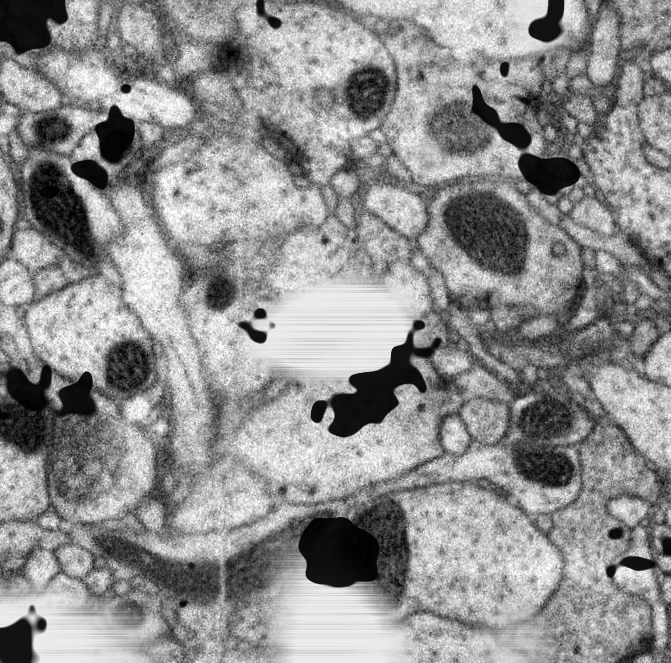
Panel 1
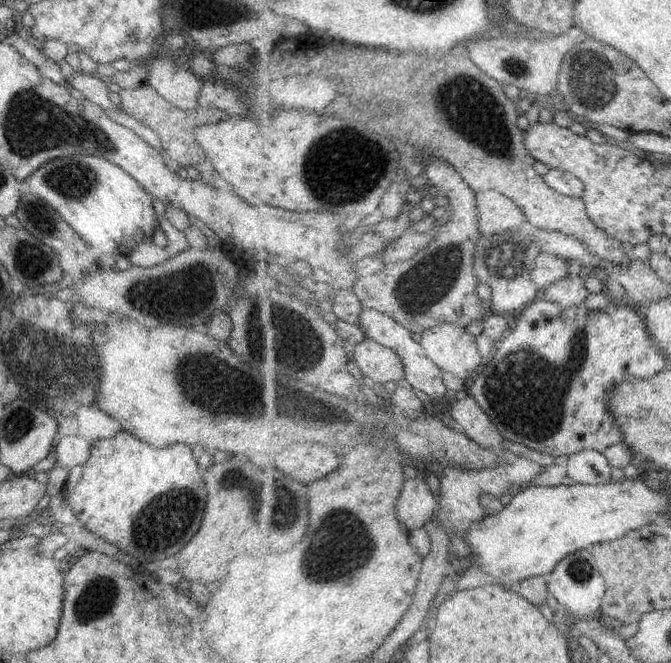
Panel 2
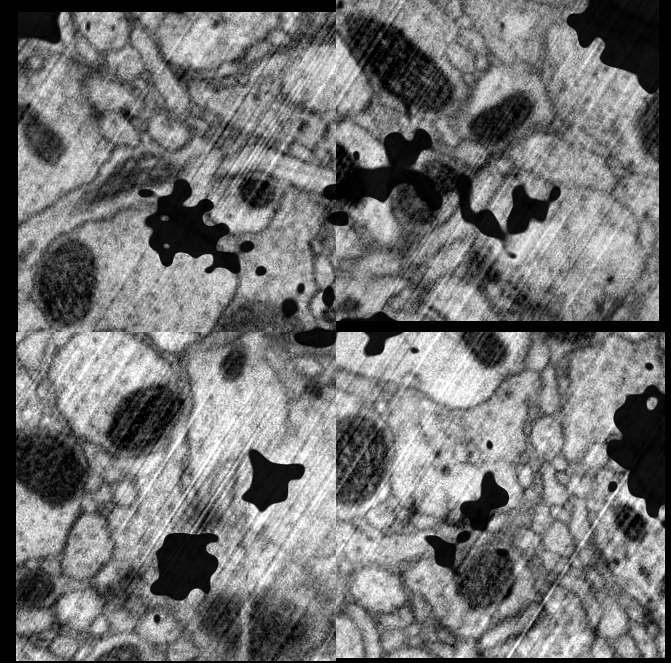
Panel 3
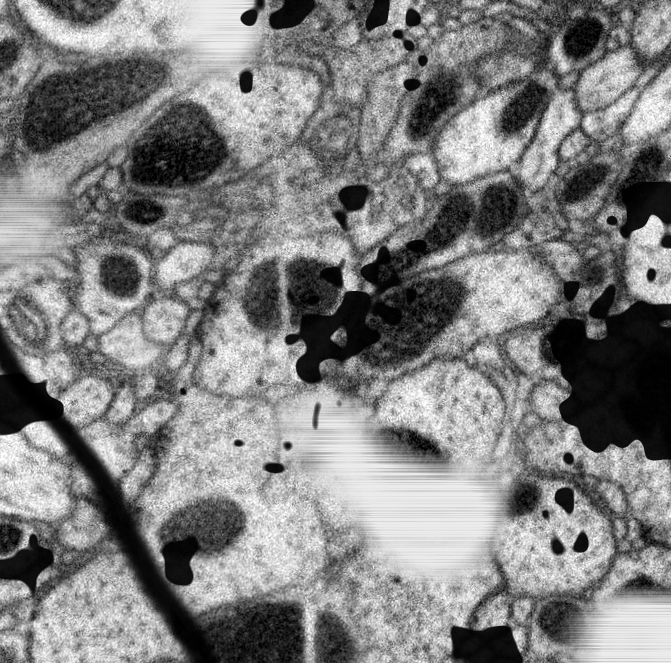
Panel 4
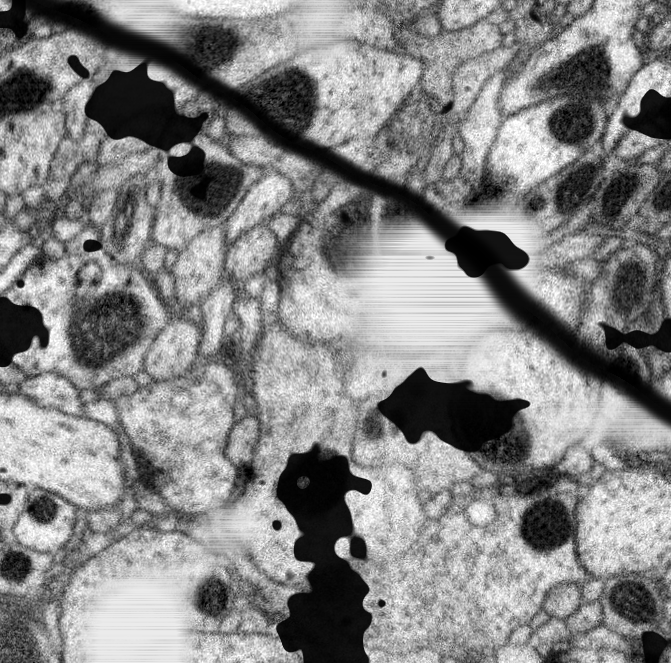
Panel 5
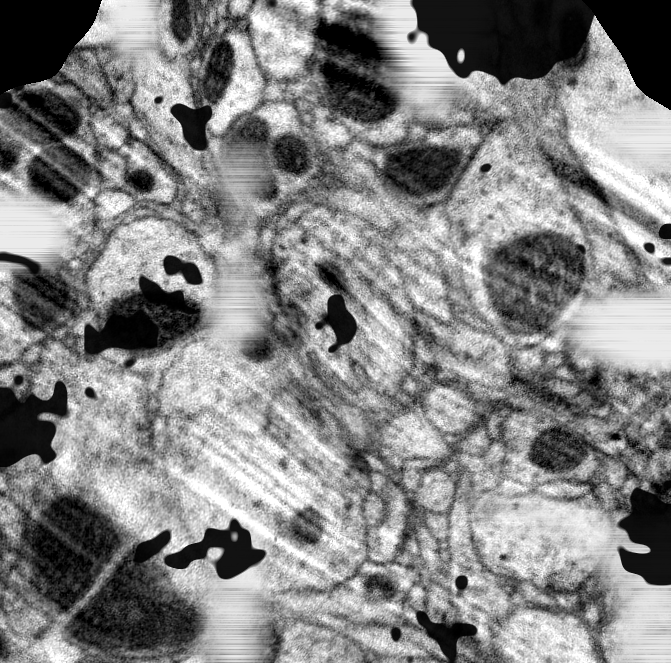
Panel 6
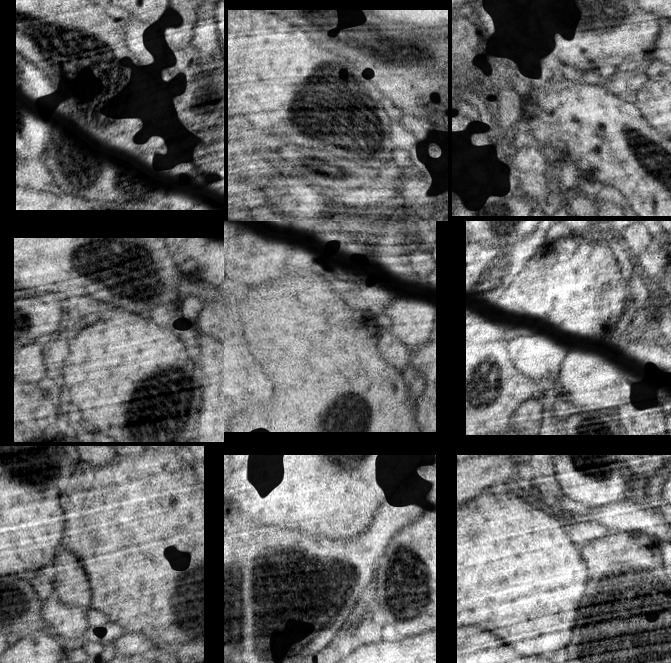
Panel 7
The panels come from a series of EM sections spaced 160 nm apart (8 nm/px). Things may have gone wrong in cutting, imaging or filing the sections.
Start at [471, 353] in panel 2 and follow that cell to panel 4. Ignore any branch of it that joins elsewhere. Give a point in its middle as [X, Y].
[124, 344]

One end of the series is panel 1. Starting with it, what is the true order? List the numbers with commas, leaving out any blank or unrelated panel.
1, 3, 6, 7, 4, 5, 2

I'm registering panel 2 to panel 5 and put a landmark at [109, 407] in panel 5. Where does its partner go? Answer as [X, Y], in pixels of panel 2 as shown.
[526, 469]

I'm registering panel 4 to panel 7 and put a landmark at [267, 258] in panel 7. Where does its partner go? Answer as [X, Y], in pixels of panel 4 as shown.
[252, 368]

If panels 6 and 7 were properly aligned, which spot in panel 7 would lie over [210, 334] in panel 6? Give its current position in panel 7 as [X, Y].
[205, 375]

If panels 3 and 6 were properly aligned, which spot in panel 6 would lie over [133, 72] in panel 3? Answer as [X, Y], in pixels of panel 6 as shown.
[431, 527]

